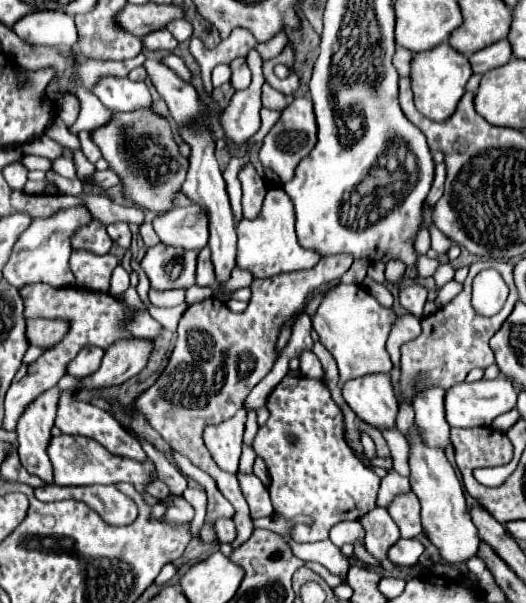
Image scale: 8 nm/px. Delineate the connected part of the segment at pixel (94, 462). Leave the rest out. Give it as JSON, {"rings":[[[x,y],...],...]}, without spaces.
{"rings":[[[54,436],[48,446],[48,456],[54,466],[54,480],[60,486],[90,486],[90,484],[118,484],[130,482],[140,494],[146,492],[146,484],[156,480],[156,470],[150,458],[144,462],[126,456],[110,454],[102,444],[88,436]]]}

